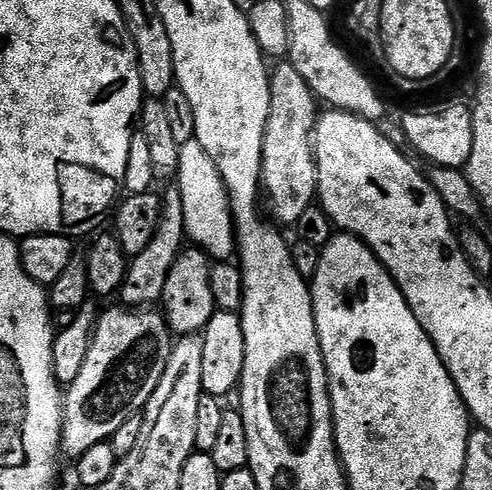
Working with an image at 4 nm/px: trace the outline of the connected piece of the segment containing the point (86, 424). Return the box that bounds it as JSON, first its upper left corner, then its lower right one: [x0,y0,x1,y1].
[61,307,175,457]

